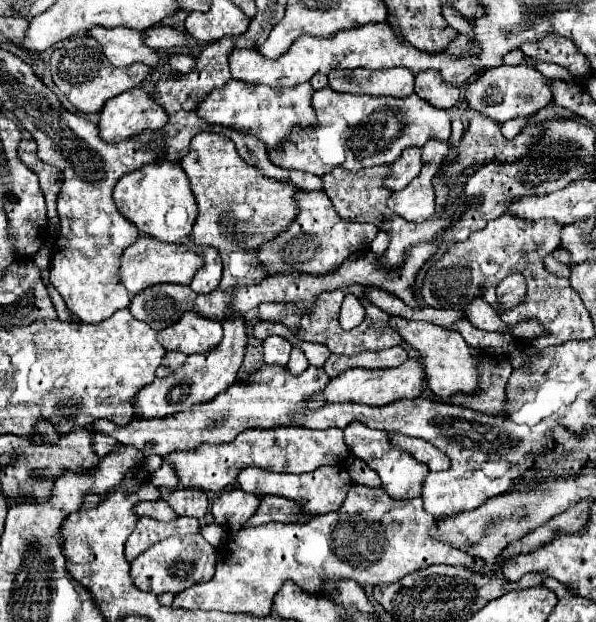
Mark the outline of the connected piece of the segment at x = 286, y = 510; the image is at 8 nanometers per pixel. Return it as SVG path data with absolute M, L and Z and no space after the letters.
M263 496L257 512L243 526L261 526L265 522L283 522L289 524L299 516L297 502L291 502L281 496Z

